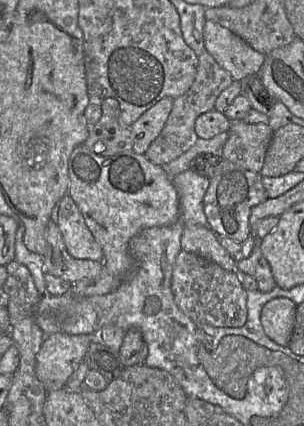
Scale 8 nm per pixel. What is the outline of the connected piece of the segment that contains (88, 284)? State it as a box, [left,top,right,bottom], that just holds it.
[67,144,181,297]

